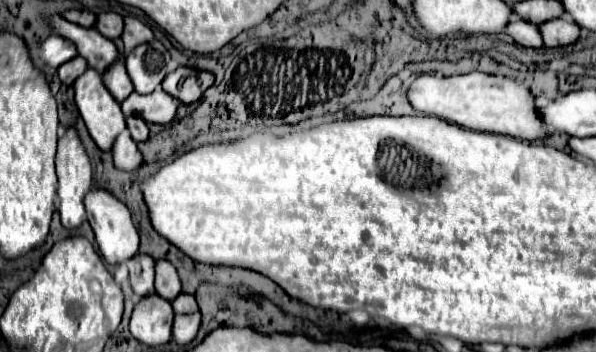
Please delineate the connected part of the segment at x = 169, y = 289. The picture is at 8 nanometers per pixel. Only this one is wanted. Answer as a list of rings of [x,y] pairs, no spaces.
[[[159,259],[155,265],[155,293],[173,301],[181,293],[181,279],[171,261]]]

